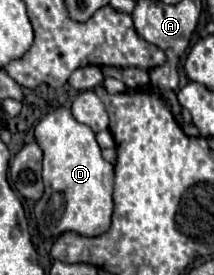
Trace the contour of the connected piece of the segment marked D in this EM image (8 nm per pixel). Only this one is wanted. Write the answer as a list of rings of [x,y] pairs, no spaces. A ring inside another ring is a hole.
[[[58,108],[36,126],[36,142],[44,152],[44,196],[34,204],[38,230],[46,238],[58,238],[64,232],[96,236],[108,232],[112,224],[112,186],[114,166],[102,158],[94,132],[76,122],[70,110]]]

